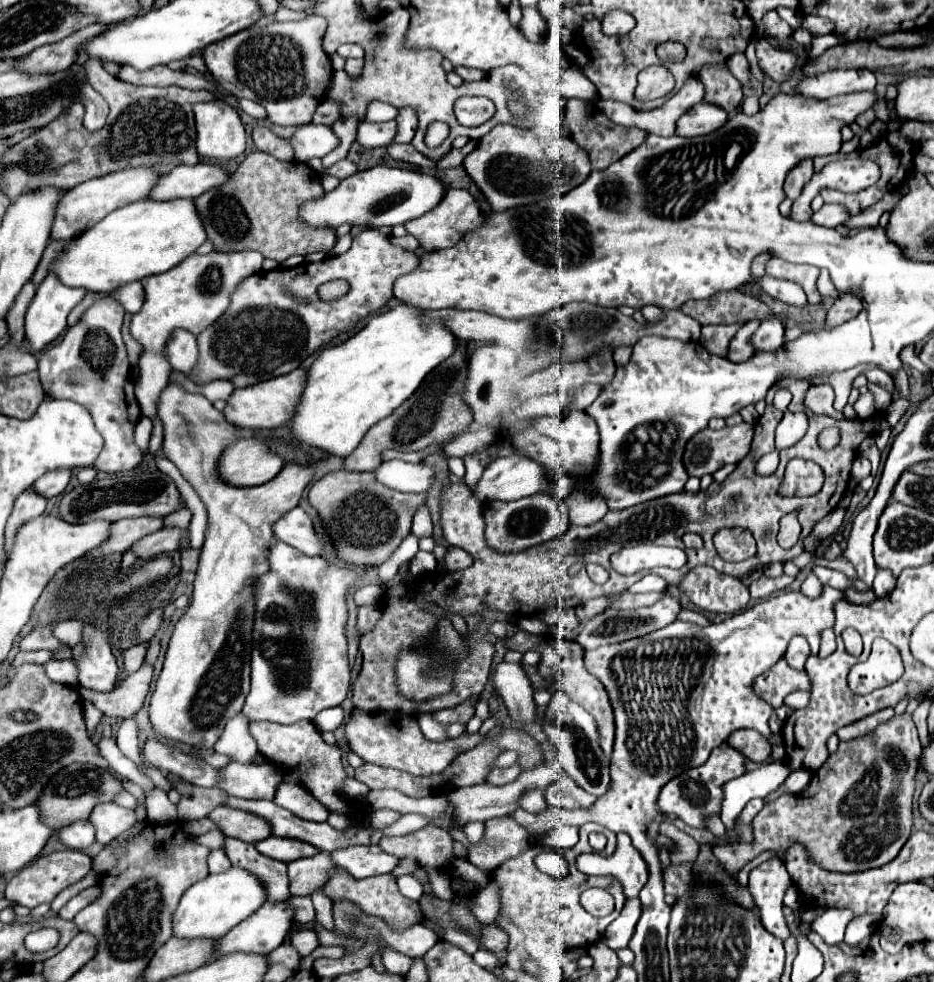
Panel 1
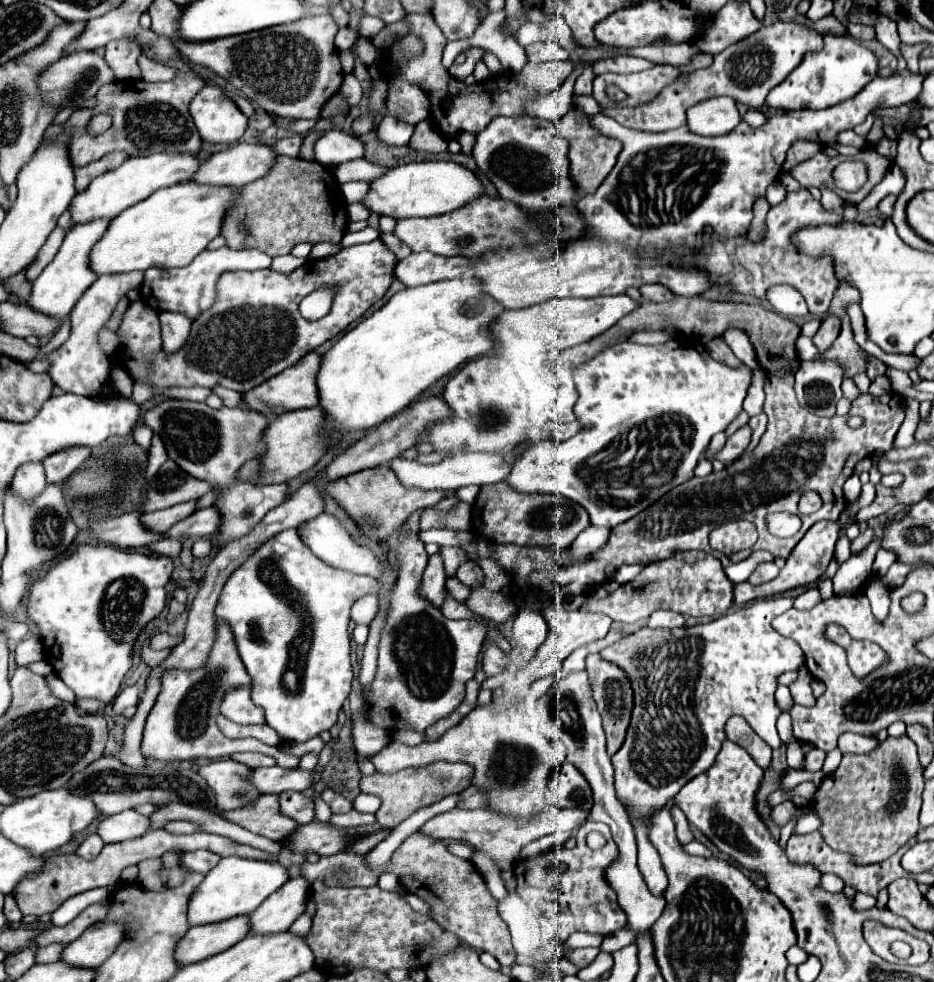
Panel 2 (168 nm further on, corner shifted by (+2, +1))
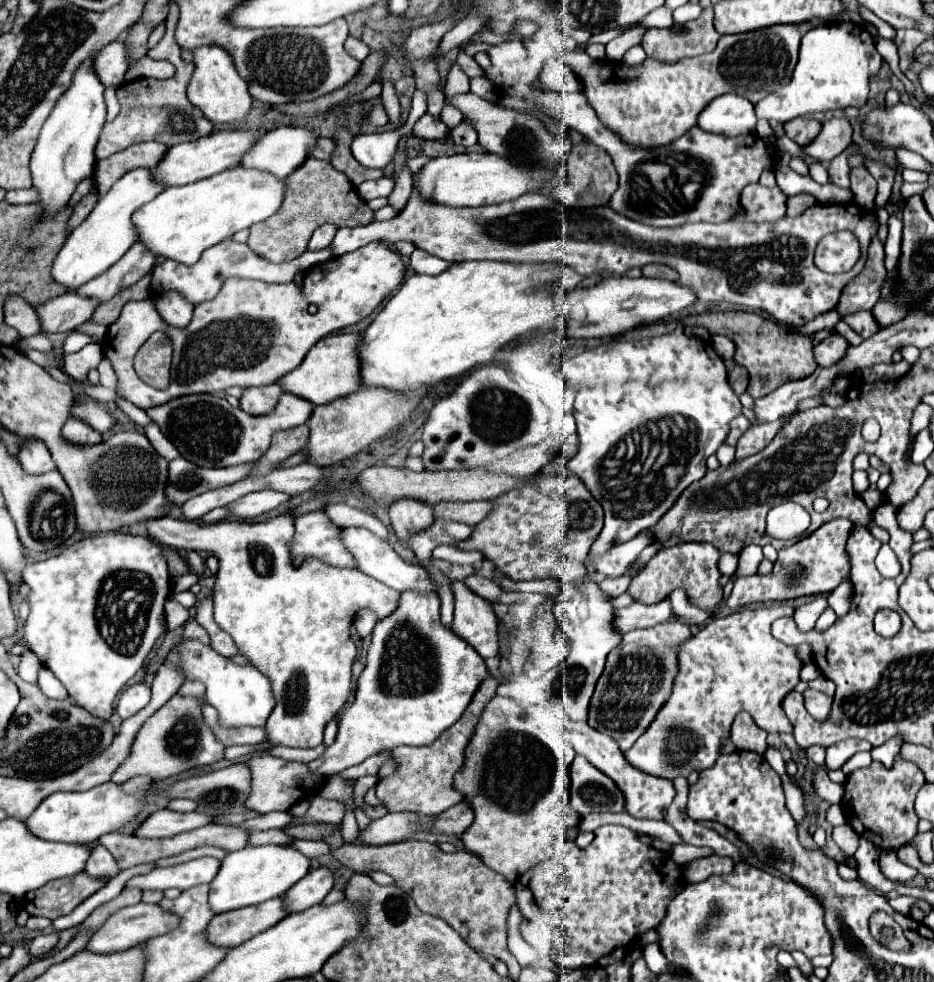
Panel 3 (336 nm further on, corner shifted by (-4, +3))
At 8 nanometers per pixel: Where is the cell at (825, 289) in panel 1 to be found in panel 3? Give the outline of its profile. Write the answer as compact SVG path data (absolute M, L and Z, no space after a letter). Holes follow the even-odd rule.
M855 312L851 316L845 316L843 318L859 336L863 338L869 338L873 336L877 330L879 330L879 322L875 320L873 312Z

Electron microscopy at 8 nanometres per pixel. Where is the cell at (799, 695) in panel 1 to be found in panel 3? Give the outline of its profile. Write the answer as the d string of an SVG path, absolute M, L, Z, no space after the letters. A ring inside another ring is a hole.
M807 688L807 690L803 692L803 696L805 696L805 708L811 712L813 718L825 720L825 718L829 716L829 708L831 708L833 698L829 698L829 696L825 696L823 692L813 690L813 688Z

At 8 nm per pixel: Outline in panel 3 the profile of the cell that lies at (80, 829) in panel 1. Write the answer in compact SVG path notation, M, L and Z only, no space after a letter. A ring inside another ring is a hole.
M101 844L93 846L85 870L89 872L89 876L95 876L95 878L101 878L101 876L109 876L111 878L111 876L115 876L119 872L115 858Z

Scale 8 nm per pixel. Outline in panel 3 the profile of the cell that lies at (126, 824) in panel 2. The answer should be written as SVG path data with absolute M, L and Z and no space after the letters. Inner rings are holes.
M157 810L151 816L147 816L145 822L139 824L139 828L135 830L135 836L167 838L167 836L175 836L175 834L205 826L209 822L209 818L211 816L199 814L199 812L181 814L181 812L171 812L171 810Z

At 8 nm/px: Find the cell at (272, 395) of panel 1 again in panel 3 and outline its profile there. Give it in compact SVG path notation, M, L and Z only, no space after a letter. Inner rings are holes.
M337 334L321 338L305 356L305 360L289 374L281 376L277 384L283 388L283 392L299 396L303 400L309 400L311 404L327 404L335 398L347 396L351 392L357 392L361 388L359 382L359 360L357 360L357 334Z

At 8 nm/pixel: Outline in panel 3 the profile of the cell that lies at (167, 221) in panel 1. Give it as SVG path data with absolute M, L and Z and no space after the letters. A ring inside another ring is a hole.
M229 168L211 178L203 178L203 180L191 182L191 184L185 184L185 186L165 188L159 196L155 196L151 202L141 206L133 214L133 224L135 224L137 236L139 236L137 242L145 244L145 248L155 258L163 256L167 260L175 260L175 262L189 266L189 264L195 264L209 246L215 246L215 244L223 242L225 238L233 236L235 232L245 230L251 224L273 216L273 212L277 212L277 208L281 206L281 200L283 200L283 180L279 180L267 172Z

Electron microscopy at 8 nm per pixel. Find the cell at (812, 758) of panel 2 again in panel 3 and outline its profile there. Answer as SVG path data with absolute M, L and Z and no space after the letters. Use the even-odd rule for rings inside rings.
M847 738L843 742L837 742L833 746L827 748L827 756L825 756L825 766L829 770L835 770L835 768L841 768L847 758L851 758L855 752L870 751L872 749L871 744L866 740L857 740L855 738ZM833 752L837 752L837 756L833 756ZM835 760L835 764L833 764Z

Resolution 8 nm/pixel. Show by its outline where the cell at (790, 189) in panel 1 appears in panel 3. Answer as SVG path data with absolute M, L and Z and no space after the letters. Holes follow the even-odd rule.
M795 118L785 122L783 128L785 128L785 134L803 148L817 138L817 134L821 132L821 122L815 118Z

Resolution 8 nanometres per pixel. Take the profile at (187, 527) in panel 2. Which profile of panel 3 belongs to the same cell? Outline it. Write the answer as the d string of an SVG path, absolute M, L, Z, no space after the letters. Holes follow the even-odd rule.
M263 490L263 492L251 492L245 494L241 498L237 498L235 502L227 504L229 510L229 518L235 520L247 520L247 518L255 518L261 516L273 508L277 508L279 504L287 502L291 496L283 494L283 492L273 492L273 490Z

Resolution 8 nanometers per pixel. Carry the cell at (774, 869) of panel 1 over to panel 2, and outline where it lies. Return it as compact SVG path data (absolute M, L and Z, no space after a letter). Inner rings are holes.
M795 945L786 952L786 958L790 965L798 966L807 960L808 954L798 945Z

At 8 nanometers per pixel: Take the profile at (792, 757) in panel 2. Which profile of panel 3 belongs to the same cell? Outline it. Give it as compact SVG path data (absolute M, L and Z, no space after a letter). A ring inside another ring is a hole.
M817 766L813 768L813 792L829 804L839 804L843 798L843 784L831 782L827 770L823 766Z

